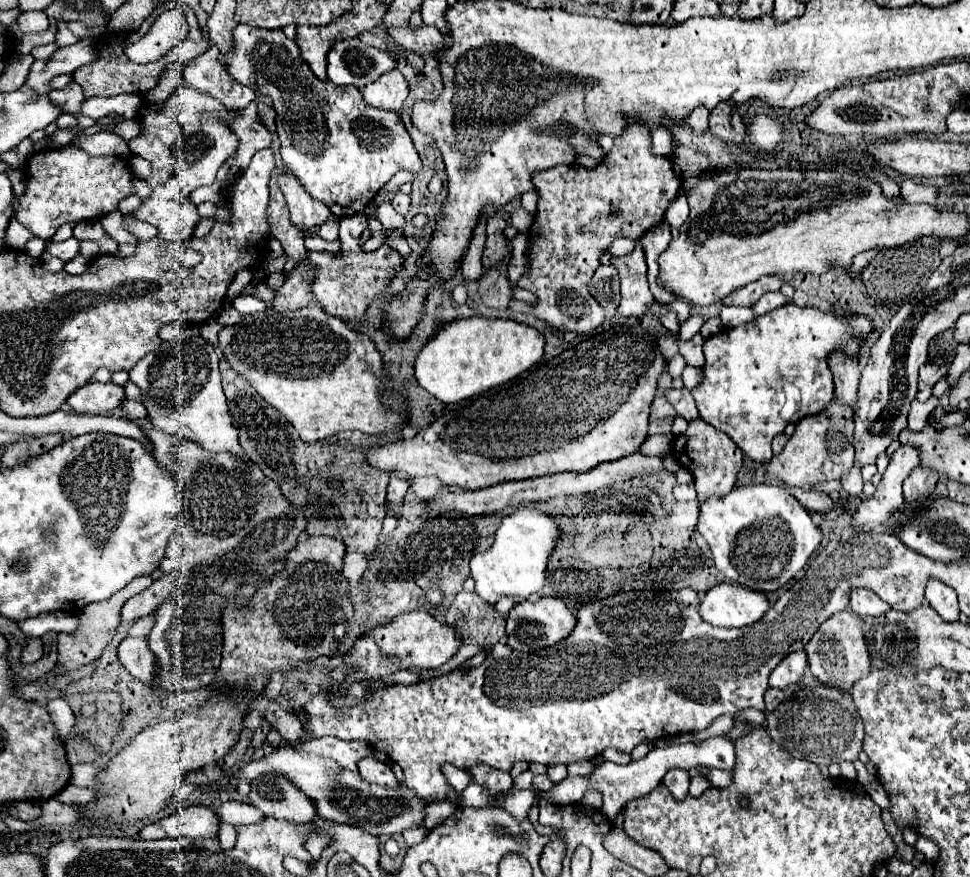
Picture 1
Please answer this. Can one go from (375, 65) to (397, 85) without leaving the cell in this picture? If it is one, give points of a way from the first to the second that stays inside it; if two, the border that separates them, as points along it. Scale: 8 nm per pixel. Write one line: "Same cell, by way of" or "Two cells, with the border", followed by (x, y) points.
Two cells, with the border (365, 87), (383, 74), (397, 68)

